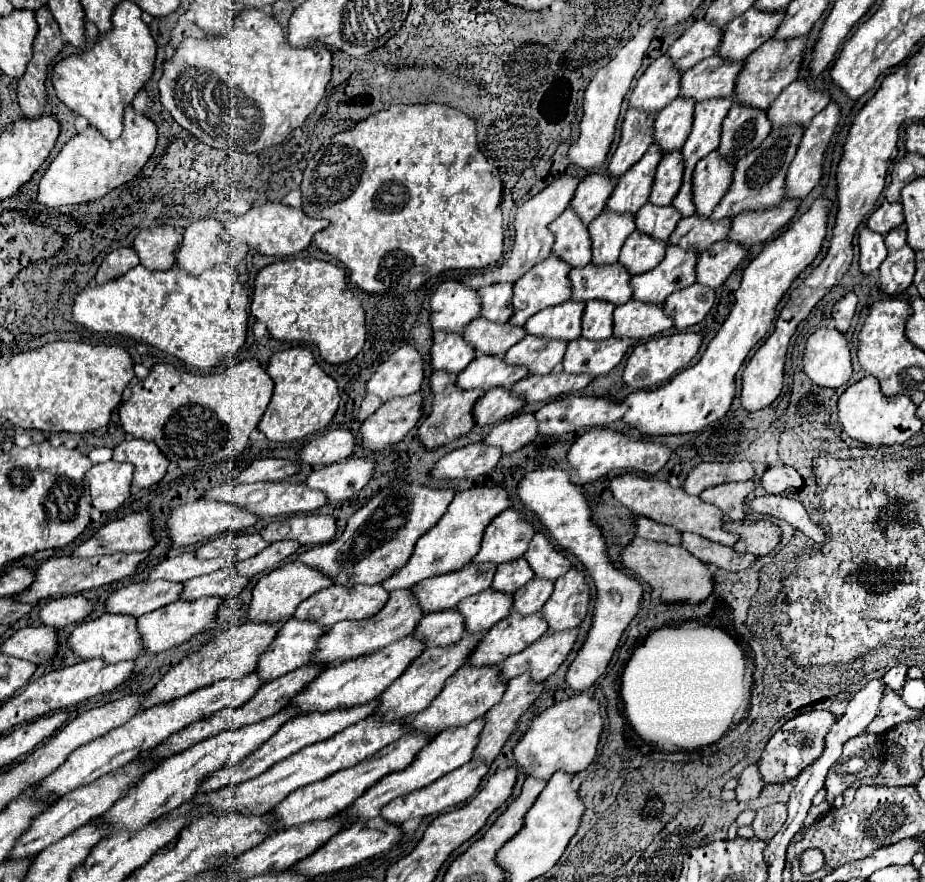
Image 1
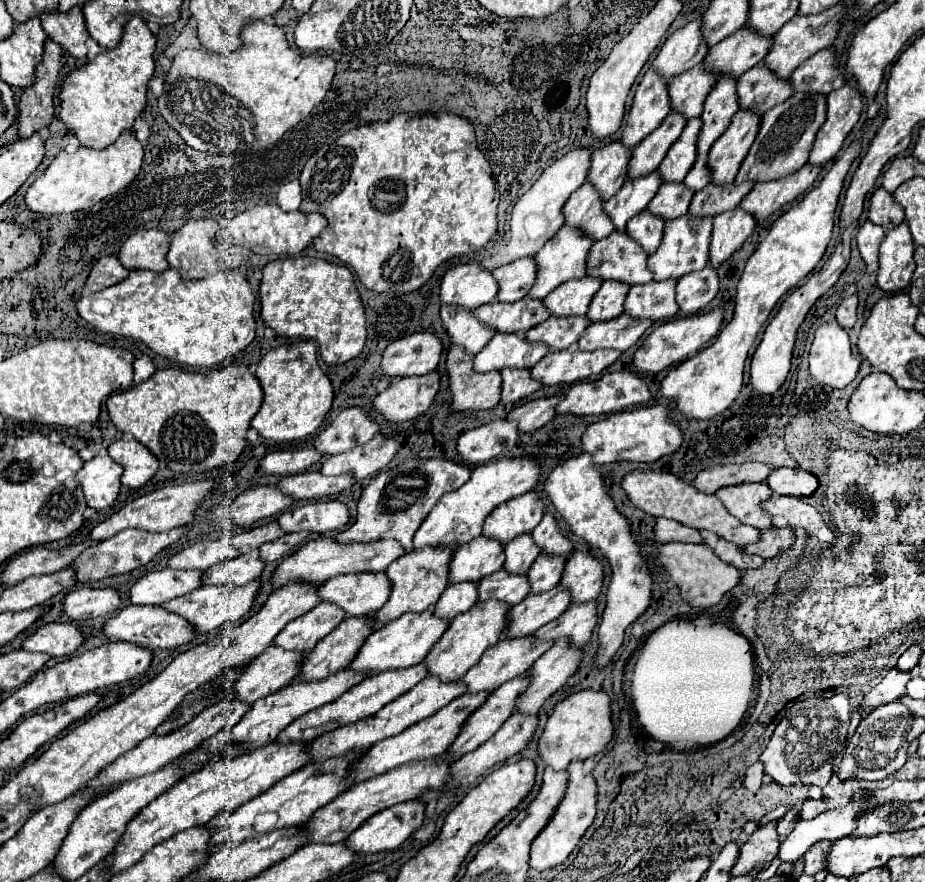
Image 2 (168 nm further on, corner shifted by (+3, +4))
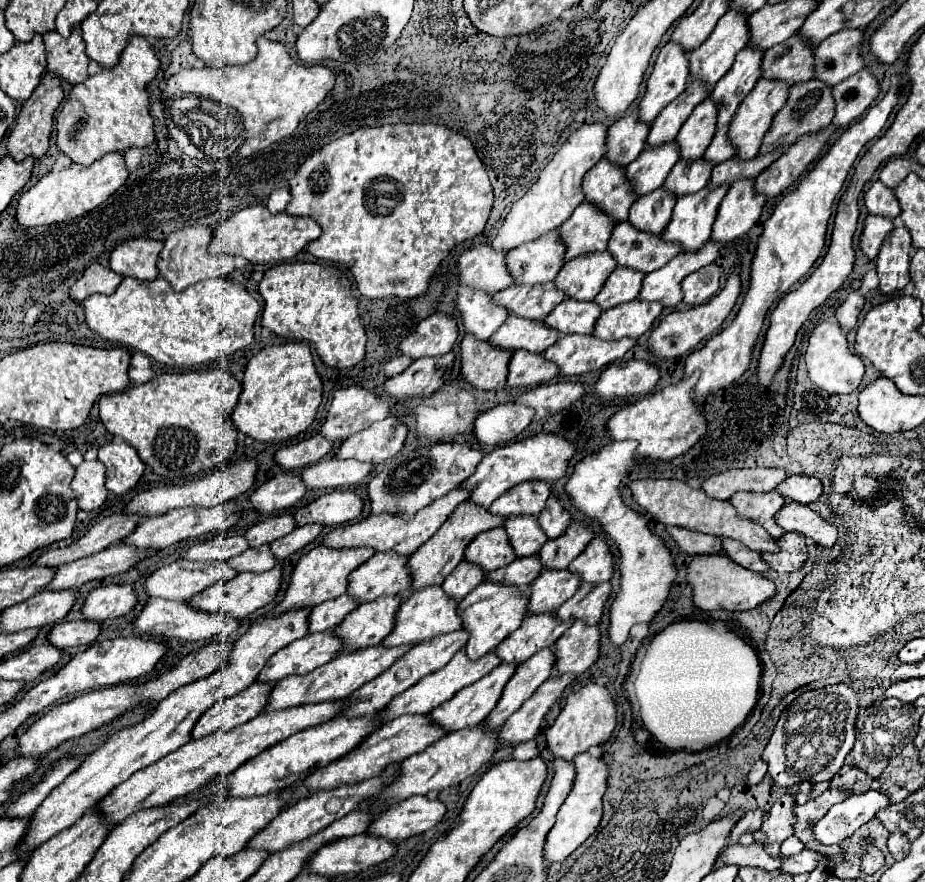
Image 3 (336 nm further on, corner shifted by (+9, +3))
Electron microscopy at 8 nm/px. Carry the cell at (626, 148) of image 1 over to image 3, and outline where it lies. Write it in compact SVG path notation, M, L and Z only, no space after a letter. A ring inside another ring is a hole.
M666 43L654 63L654 69L646 83L646 93L638 105L638 119L652 123L656 115L672 103L686 87L688 81L688 59L680 45Z

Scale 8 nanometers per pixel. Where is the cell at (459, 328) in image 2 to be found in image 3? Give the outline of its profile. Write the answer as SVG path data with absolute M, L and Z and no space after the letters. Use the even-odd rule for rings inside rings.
M470 287L458 289L456 309L466 333L474 335L478 341L486 341L508 319L506 309L494 305L490 295Z

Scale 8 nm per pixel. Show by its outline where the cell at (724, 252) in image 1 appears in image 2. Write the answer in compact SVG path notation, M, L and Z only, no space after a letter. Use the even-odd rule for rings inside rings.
M740 206L714 216L712 244L710 244L710 266L718 268L728 260L752 234L756 228L756 218L752 212L742 210Z

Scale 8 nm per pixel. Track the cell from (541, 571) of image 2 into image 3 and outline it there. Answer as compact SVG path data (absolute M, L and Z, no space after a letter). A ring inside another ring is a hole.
M572 523L566 533L558 539L546 541L544 547L540 549L538 557L542 563L542 569L566 569L572 559L576 559L584 547L592 539L592 529L584 527L580 523Z

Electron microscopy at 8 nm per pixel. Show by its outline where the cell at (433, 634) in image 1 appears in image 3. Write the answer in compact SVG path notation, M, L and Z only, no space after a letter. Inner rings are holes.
M462 561L442 583L442 589L446 591L448 597L460 601L464 599L468 593L472 593L476 589L476 585L484 581L484 573L480 571L480 567L474 567L472 563Z

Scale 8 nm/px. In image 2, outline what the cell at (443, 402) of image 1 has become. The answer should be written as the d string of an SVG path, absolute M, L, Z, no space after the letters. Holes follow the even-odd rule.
M458 344L450 346L446 368L450 374L452 406L458 412L494 408L500 402L500 390L502 390L500 372L492 370L480 374L472 368L472 362L474 356L468 354L462 346Z

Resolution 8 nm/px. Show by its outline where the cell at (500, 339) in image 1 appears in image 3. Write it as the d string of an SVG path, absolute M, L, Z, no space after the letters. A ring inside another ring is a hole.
M554 283L546 285L512 285L504 291L496 293L492 301L498 307L506 307L508 315L542 321L560 301L564 301L564 293L554 287Z

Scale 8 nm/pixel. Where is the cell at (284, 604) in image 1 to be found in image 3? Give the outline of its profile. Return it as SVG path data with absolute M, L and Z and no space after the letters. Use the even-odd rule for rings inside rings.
M450 491L450 495L444 495L442 499L436 499L434 503L430 503L428 507L424 507L422 511L416 513L414 519L404 519L402 515L370 515L360 523L354 525L346 525L346 527L336 527L334 531L330 531L328 535L322 537L322 545L332 547L332 549L352 549L352 547L368 547L374 549L376 553L380 551L394 551L402 557L412 555L426 539L430 539L440 525L450 517L450 513L468 497L466 491Z

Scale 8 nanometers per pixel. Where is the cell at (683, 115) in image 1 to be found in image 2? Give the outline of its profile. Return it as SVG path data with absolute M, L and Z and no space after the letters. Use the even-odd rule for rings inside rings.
M700 62L694 68L674 76L670 80L670 98L672 110L682 112L686 118L696 118L702 114L708 92L716 84L718 76Z

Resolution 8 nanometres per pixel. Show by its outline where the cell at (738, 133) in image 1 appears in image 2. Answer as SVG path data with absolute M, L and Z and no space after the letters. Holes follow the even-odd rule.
M762 62L742 74L738 80L740 108L750 106L752 110L758 110L758 114L764 114L766 110L784 102L792 94L794 88L790 78L780 78Z

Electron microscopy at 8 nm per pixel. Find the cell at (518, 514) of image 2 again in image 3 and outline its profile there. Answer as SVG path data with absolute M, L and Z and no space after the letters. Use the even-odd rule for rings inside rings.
M544 481L520 483L512 487L512 491L496 499L488 511L492 515L502 517L504 521L514 515L538 515L546 505L548 495L550 495L550 485Z

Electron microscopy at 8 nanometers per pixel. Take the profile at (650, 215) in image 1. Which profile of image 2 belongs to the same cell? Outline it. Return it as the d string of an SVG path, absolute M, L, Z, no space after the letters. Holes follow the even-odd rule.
M664 182L648 204L648 210L656 216L662 216L664 220L674 220L688 212L692 196L694 190L686 190L684 182Z

